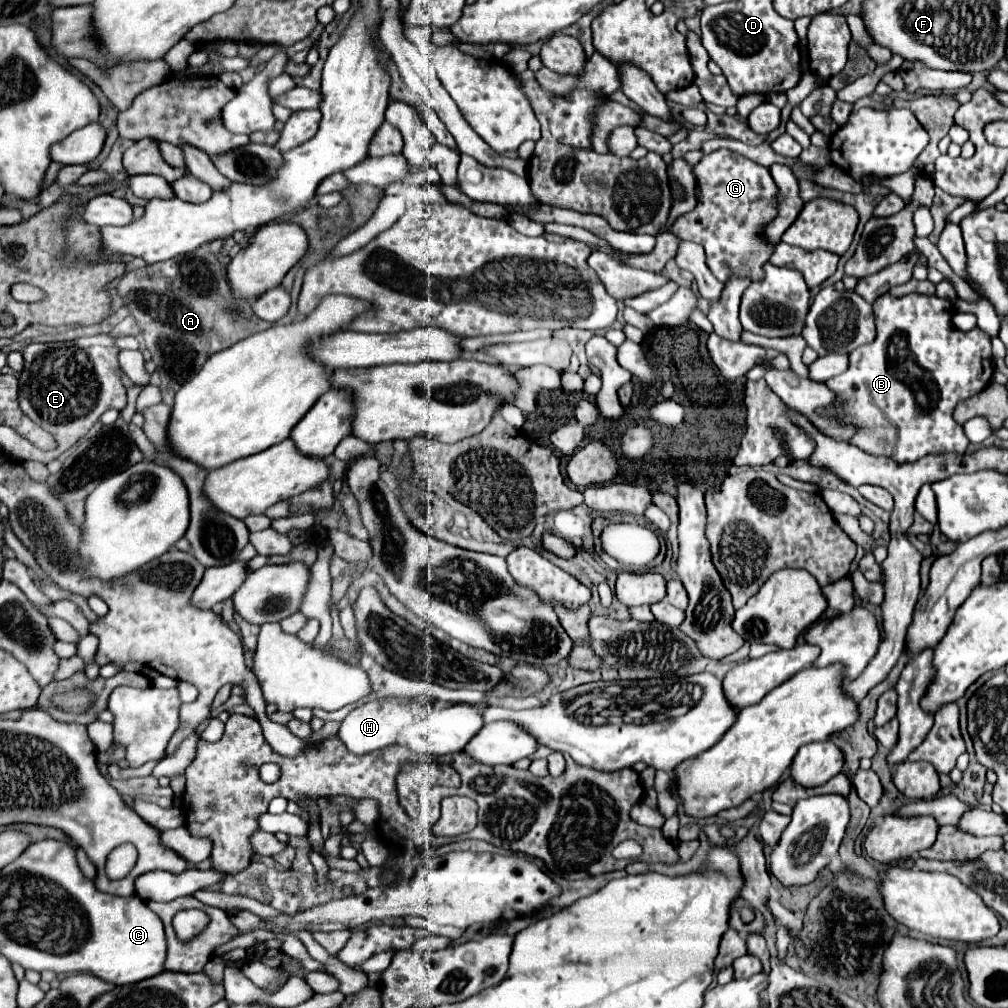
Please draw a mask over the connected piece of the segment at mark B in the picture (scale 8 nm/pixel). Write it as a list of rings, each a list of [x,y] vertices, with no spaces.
[[[884,294],[872,308],[876,316],[874,342],[852,350],[848,370],[826,382],[826,386],[838,394],[838,406],[830,412],[846,416],[858,428],[858,434],[850,444],[860,446],[874,456],[890,456],[896,462],[916,462],[932,452],[964,452],[968,438],[952,414],[958,402],[982,392],[992,380],[990,338],[980,328],[966,334],[954,330],[954,326],[950,326],[954,306],[936,294],[906,294],[902,298]]]

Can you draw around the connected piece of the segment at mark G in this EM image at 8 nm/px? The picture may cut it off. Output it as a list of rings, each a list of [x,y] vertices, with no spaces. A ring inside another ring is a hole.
[[[720,148],[704,156],[692,172],[698,188],[698,204],[692,212],[678,216],[668,232],[680,240],[700,244],[706,252],[710,272],[720,282],[724,282],[732,270],[740,272],[738,276],[742,278],[762,278],[762,266],[774,248],[762,242],[760,228],[776,214],[776,186],[768,168],[748,160],[742,154]]]

